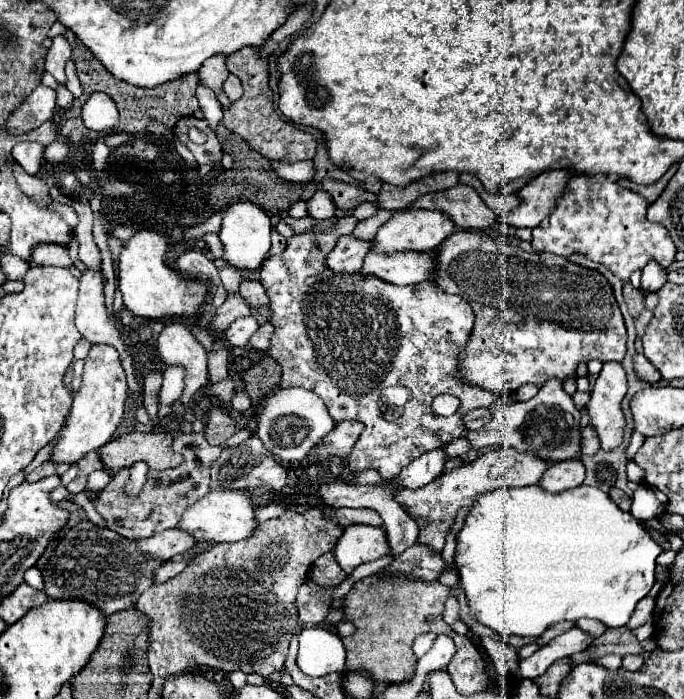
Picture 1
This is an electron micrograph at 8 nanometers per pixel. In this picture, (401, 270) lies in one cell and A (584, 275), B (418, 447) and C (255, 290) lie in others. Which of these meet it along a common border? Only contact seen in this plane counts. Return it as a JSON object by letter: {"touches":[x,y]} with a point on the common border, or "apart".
{"A":{"touches":[434,265]},"B":{"touches":[392,282]},"C":"apart"}

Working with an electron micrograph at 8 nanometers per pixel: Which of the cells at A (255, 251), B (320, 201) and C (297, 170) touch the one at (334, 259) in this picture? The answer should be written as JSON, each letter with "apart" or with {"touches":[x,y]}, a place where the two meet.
{"A":"apart","B":"apart","C":"apart"}

